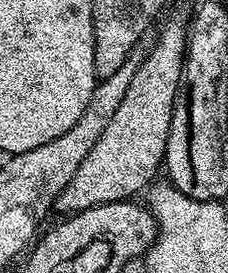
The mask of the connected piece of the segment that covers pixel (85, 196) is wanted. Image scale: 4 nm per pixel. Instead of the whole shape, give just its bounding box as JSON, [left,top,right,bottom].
[55,20,187,215]

